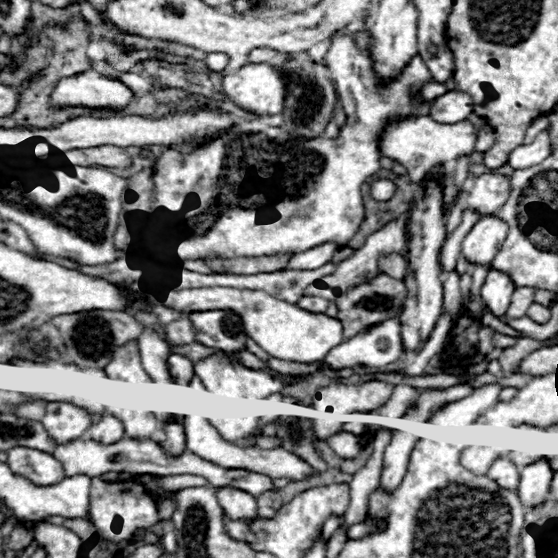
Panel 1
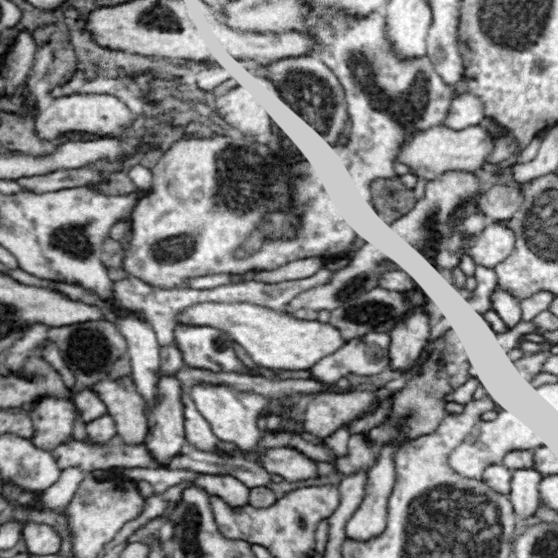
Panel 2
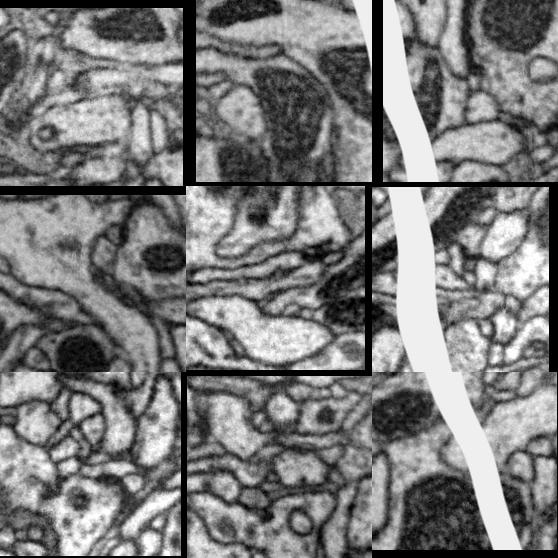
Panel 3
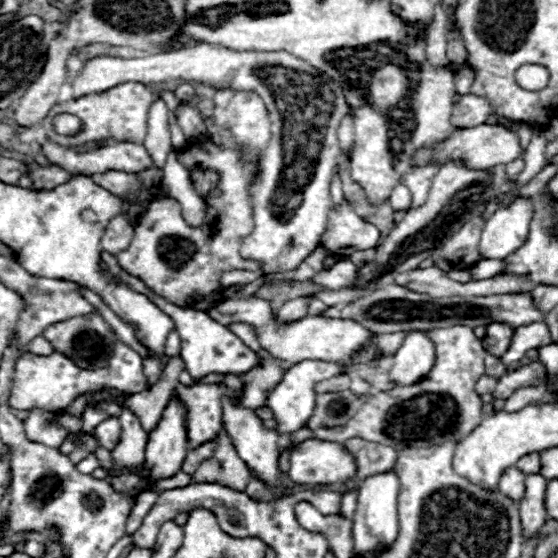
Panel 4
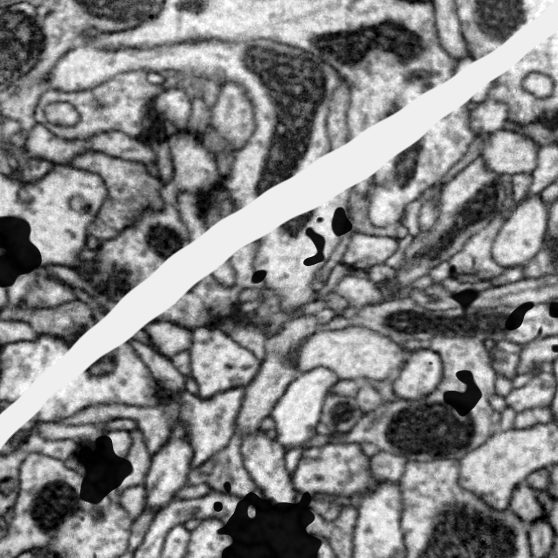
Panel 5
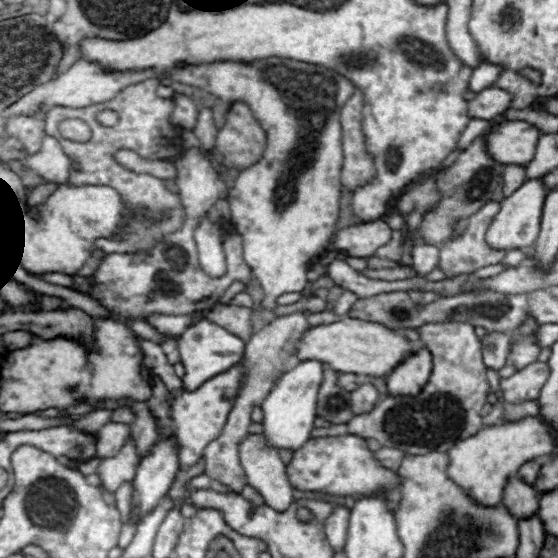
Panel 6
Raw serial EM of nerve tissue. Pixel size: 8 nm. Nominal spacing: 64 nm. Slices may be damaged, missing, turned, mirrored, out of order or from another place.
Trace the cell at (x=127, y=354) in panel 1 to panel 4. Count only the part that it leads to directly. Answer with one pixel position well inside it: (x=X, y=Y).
(x=131, y=451)

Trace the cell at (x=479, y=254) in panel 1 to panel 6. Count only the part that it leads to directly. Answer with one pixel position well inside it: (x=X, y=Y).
(x=519, y=224)

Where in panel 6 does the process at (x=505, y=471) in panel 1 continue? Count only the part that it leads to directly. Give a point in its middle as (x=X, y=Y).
(x=521, y=501)

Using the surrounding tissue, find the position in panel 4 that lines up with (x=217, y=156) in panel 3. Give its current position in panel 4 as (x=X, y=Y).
(x=225, y=156)

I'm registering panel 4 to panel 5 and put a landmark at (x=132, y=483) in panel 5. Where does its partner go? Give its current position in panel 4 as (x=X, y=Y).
(x=125, y=474)

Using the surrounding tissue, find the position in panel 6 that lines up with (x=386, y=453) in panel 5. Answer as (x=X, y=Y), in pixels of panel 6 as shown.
(x=381, y=446)

